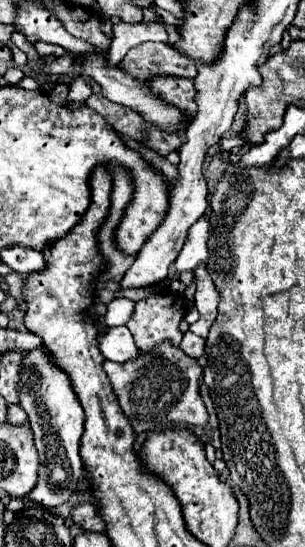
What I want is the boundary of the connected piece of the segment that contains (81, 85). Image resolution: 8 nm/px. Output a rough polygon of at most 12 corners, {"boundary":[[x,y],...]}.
{"boundary":[[76,76],[68,92],[68,108],[78,108],[92,94],[90,76]]}

